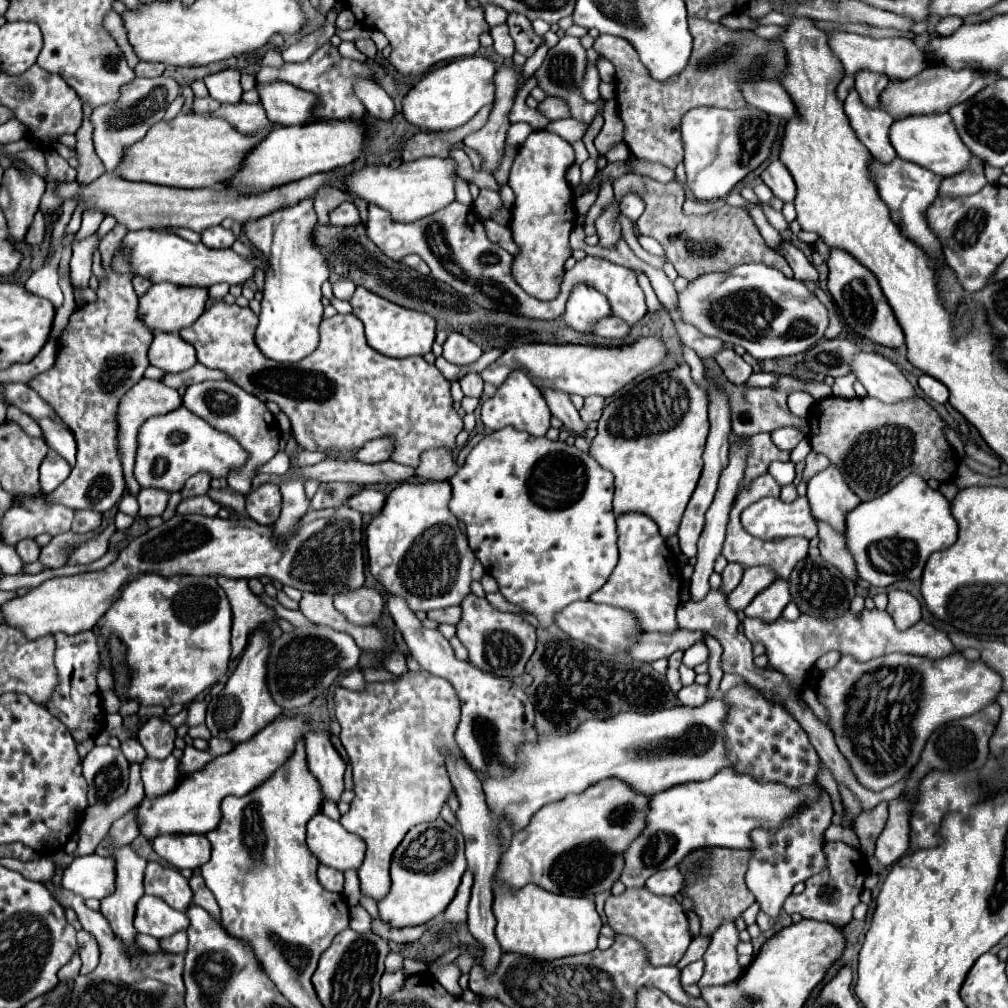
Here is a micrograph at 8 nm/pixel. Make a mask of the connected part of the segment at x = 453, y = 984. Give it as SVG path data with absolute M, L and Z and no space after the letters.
M433 962L433 964L429 964L429 972L431 972L431 976L443 986L443 988L447 988L447 992L451 992L451 994L461 994L461 988L459 988L459 984L457 984L457 980L459 980L459 976L461 976L461 970L459 970L459 966L455 964L455 962L449 962L449 964L437 964L437 962Z

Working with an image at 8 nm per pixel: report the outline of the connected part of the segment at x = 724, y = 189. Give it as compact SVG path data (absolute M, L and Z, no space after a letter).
M701 106L689 110L681 120L681 140L685 148L687 188L697 200L725 198L731 188L755 170L771 152L783 120L753 106L739 110Z

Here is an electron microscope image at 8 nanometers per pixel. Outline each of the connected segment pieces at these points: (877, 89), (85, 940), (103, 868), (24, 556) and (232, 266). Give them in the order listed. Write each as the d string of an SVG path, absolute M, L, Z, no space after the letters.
M873 72L855 74L855 90L859 92L861 102L867 108L883 108L881 92L887 88L887 84L889 84L889 78L885 74L873 74Z
M79 930L79 932L77 932L77 942L79 942L81 960L83 960L81 974L89 974L89 972L93 972L95 966L99 964L99 946L97 946L97 940L95 940L89 932Z
M89 854L77 856L63 872L63 888L79 894L81 898L105 898L113 894L115 876L113 876L113 858Z
M21 540L21 544L17 544L15 550L25 564L31 564L39 558L39 546L35 544L35 540Z
M151 228L129 232L125 236L125 246L131 248L131 254L129 256L117 254L113 258L113 268L119 272L133 270L151 282L171 282L177 286L199 286L199 288L209 288L217 282L227 282L229 286L235 286L249 282L257 270L267 268L259 256L243 258L231 248L213 250L207 248L205 244L193 244L175 234L157 232Z

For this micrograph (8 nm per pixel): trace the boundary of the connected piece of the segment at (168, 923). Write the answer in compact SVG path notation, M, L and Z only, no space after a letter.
M145 894L137 902L133 926L135 926L137 932L149 934L149 936L161 940L161 938L165 938L173 932L185 930L189 926L189 920L183 912L173 910L161 898Z

